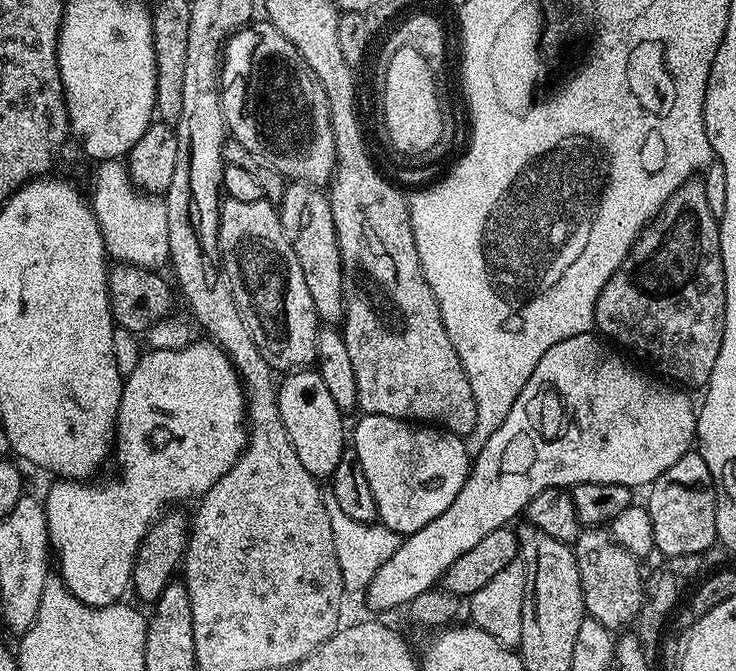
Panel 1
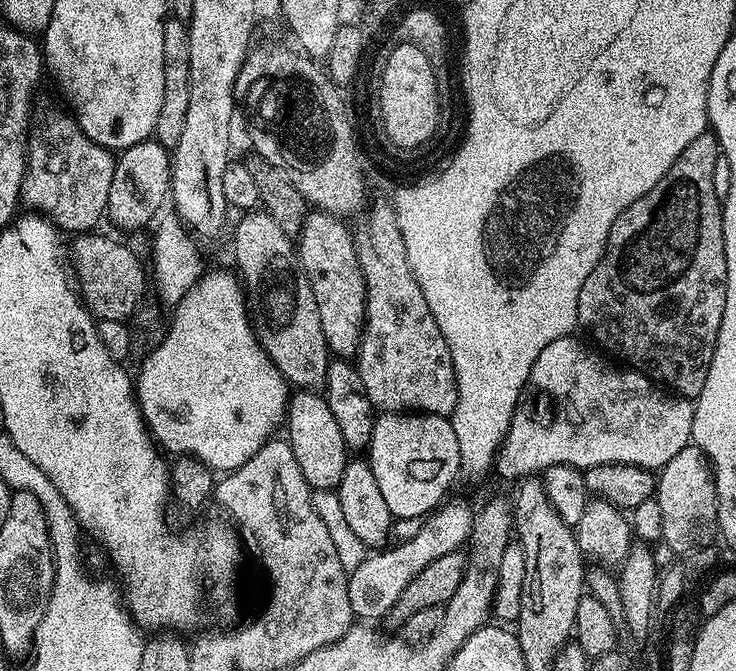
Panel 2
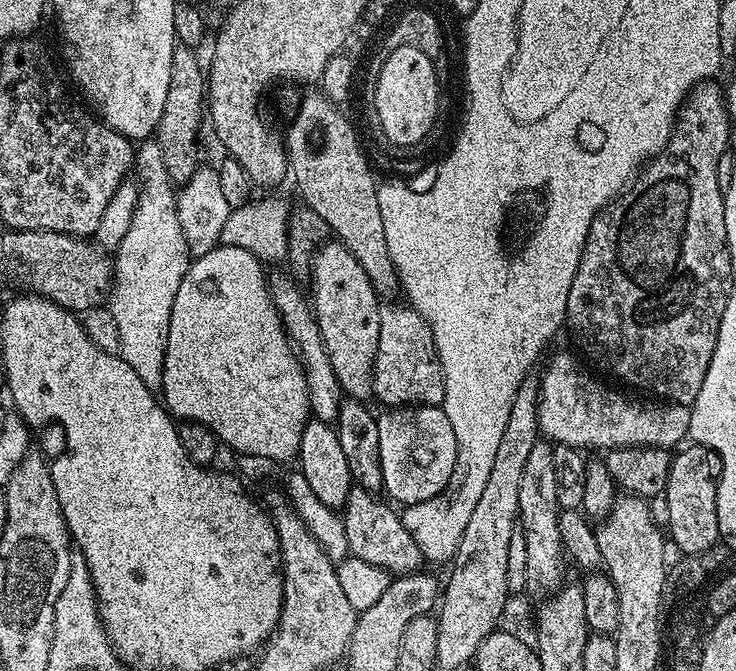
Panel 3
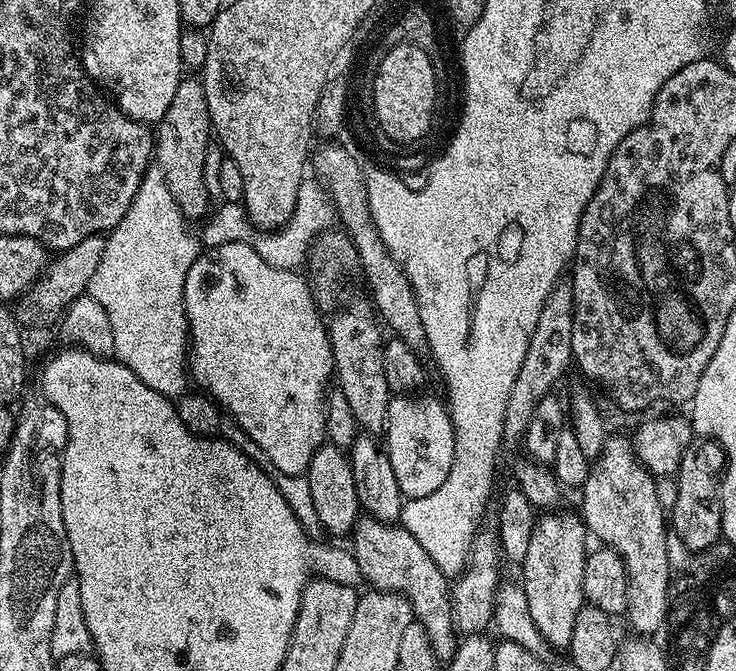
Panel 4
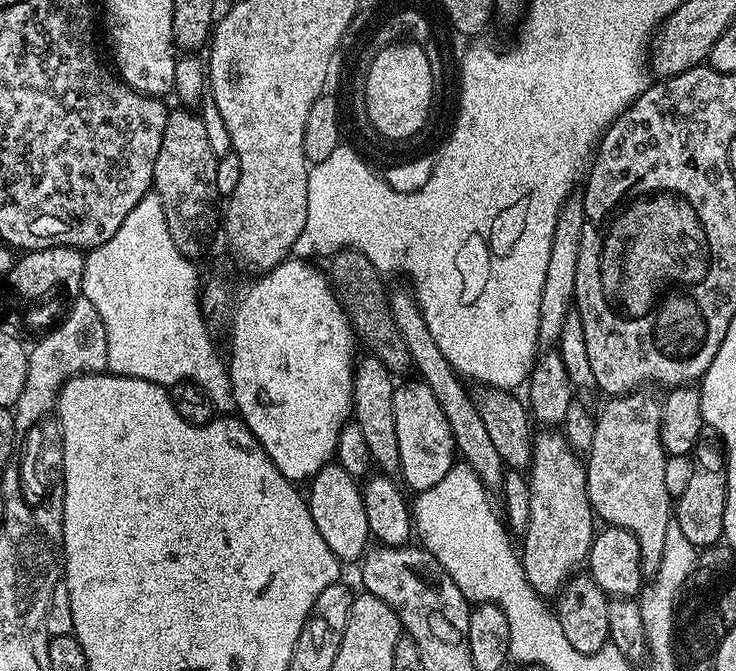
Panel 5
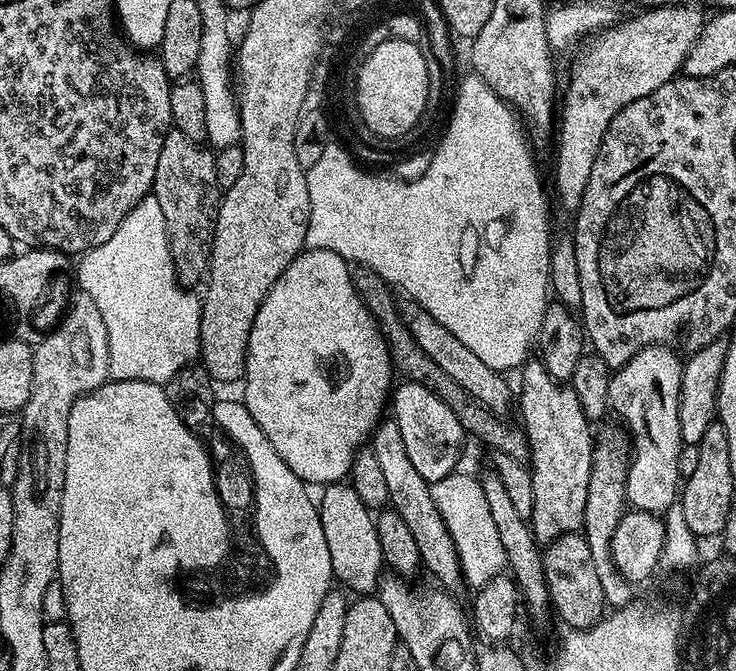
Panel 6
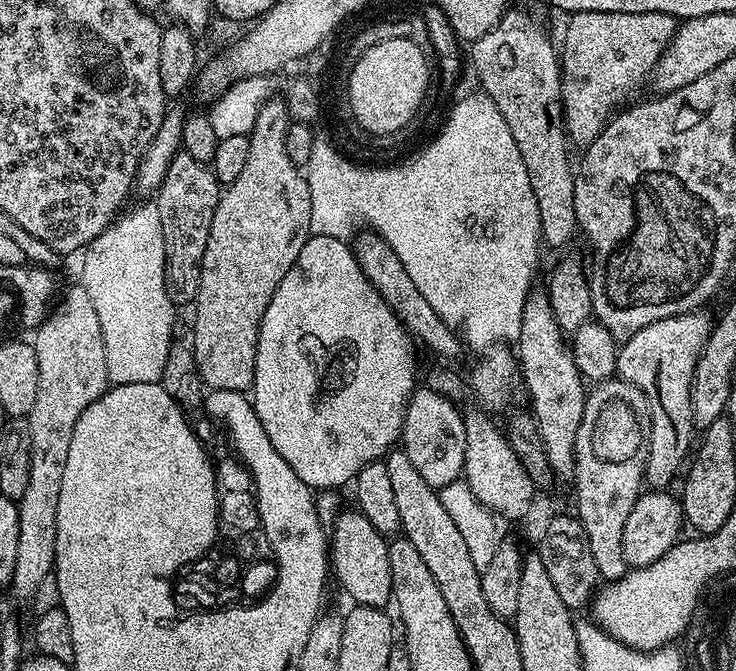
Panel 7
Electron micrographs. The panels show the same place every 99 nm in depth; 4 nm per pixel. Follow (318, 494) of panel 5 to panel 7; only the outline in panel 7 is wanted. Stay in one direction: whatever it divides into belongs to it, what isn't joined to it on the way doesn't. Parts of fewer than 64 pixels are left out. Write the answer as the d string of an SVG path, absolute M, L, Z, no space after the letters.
M359 510L341 511L330 528L330 568L346 595L365 608L384 608L392 600L388 540Z

